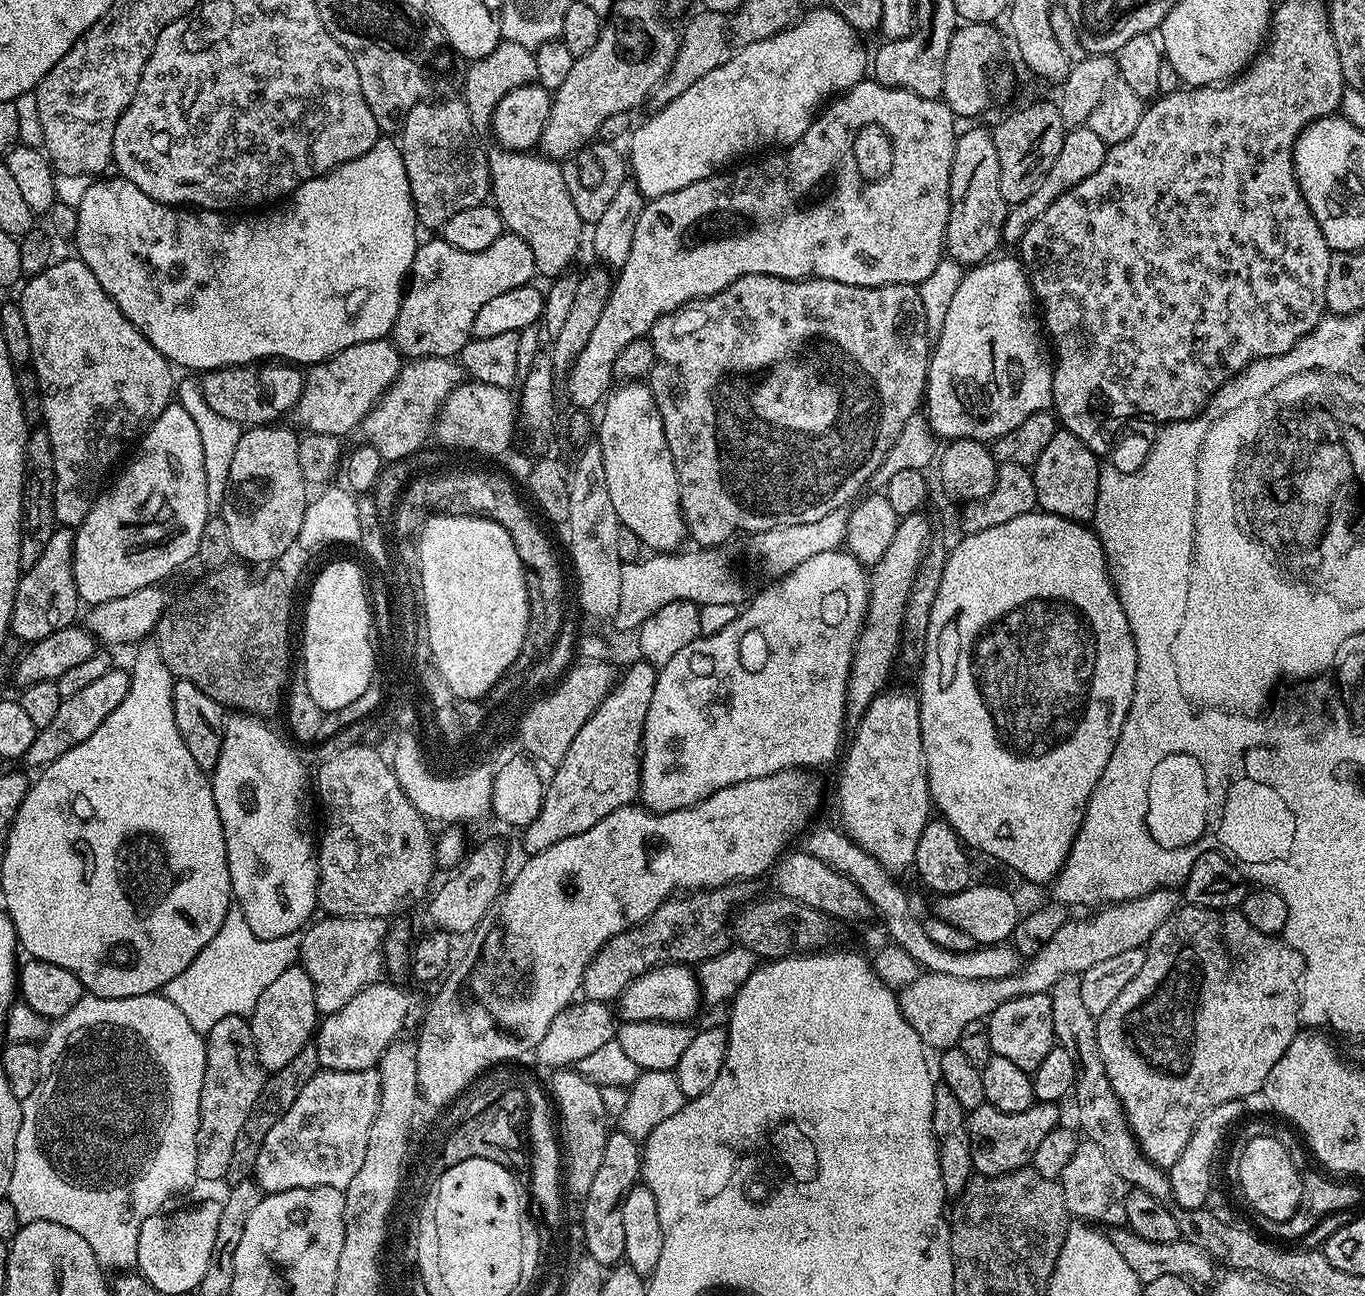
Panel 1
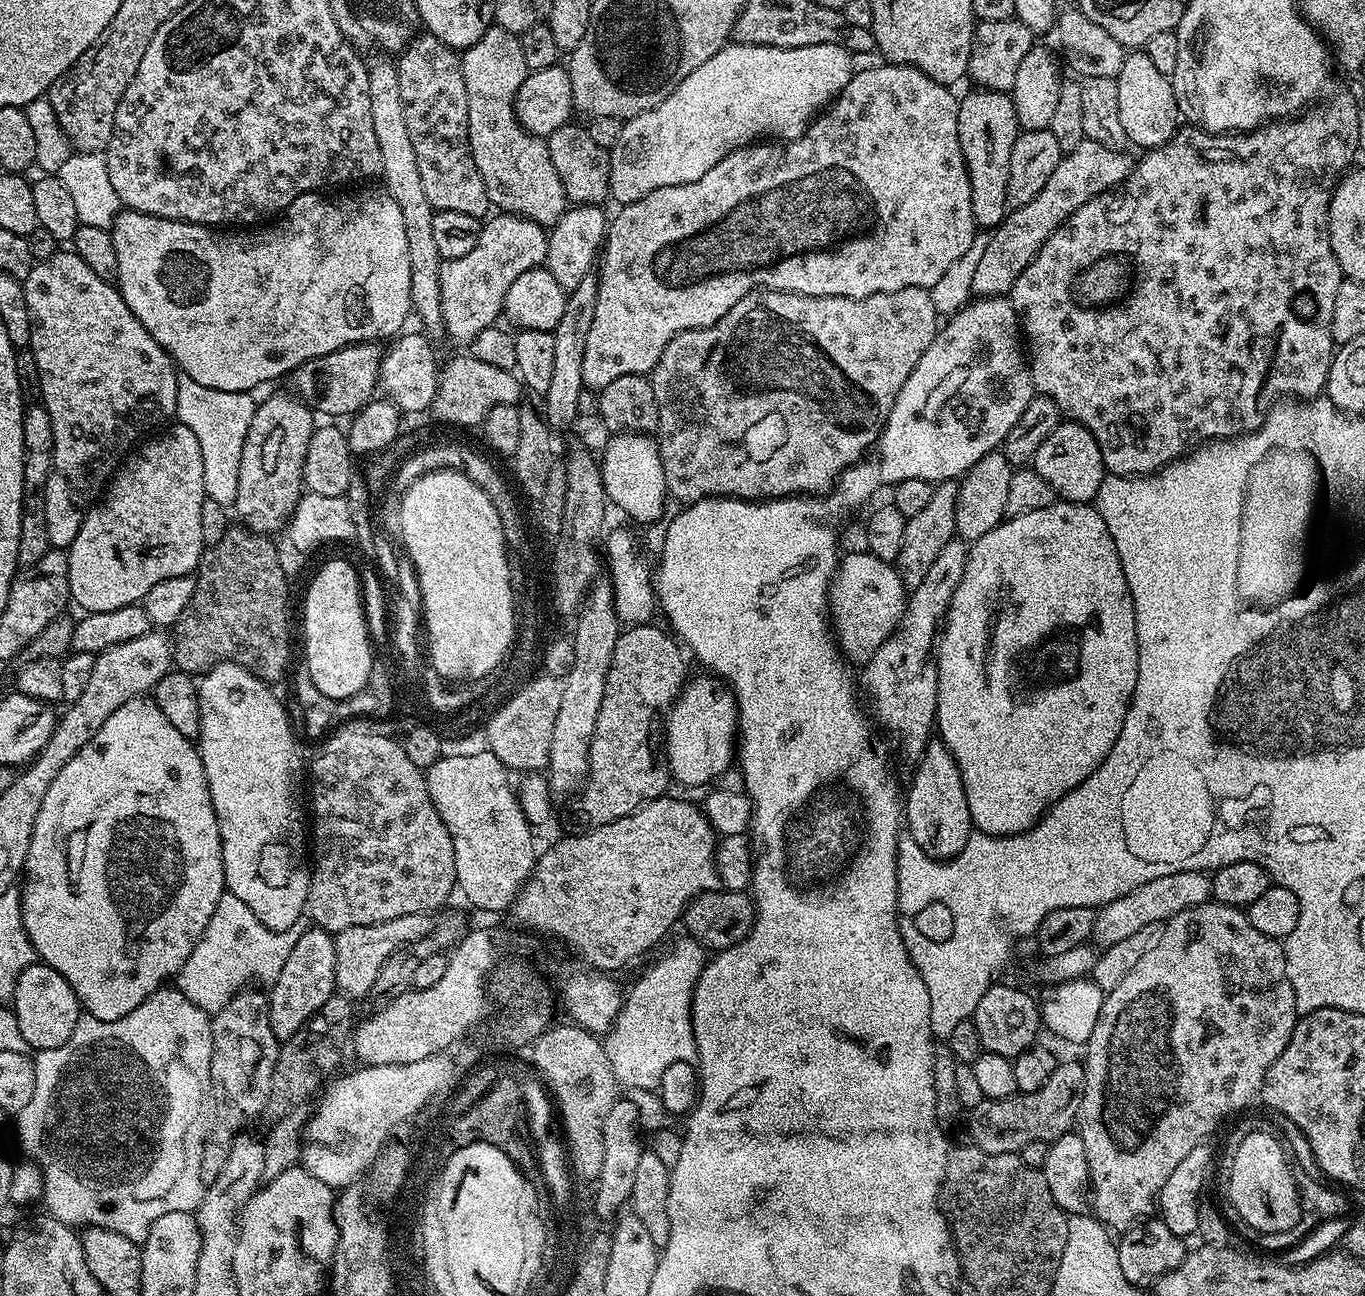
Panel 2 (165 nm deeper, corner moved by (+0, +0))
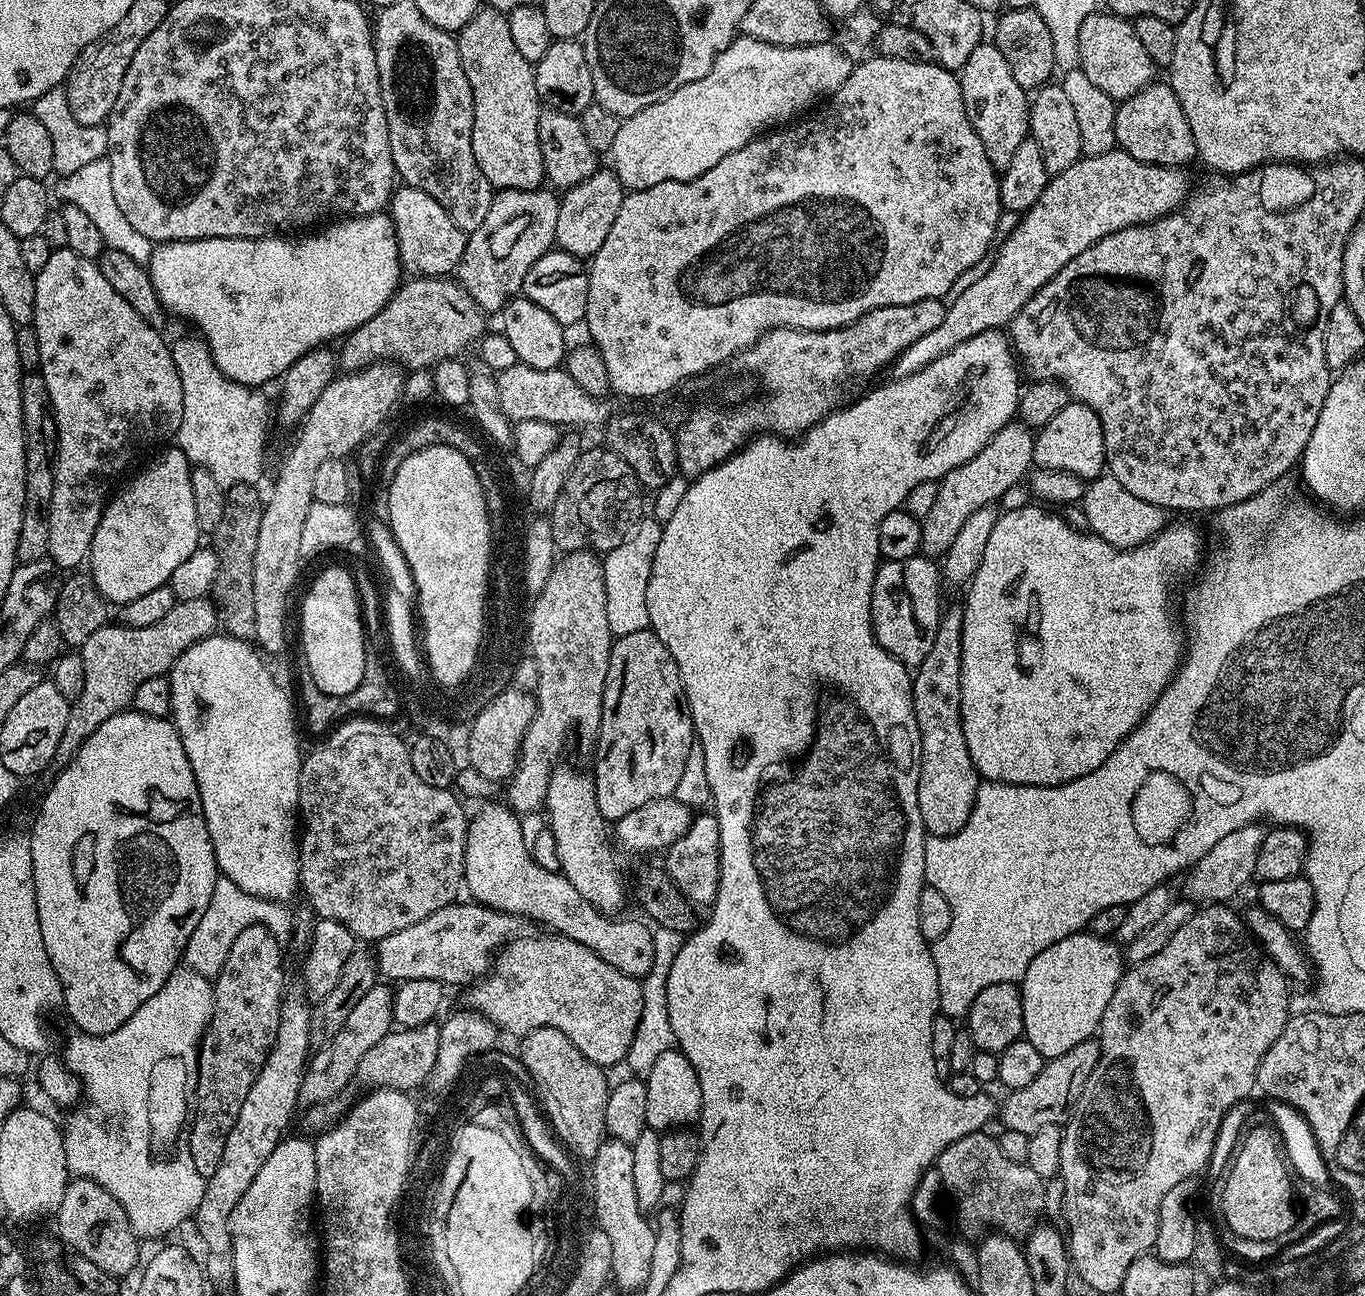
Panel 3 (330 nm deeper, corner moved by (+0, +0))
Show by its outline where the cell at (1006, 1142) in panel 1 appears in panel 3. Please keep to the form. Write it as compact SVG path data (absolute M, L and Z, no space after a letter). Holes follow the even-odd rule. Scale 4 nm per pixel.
M1093 1038L1086 1042L1078 1042L1078 1046L1074 1046L1074 1050L1066 1050L1066 1054L1058 1054L1058 1058L1047 1061L1042 1074L1038 1074L1038 1078L1034 1078L1034 1082L1030 1082L1030 1086L1014 1088L1007 1093L1008 1097L1005 1098L1004 1104L1002 1100L1002 1107L998 1112L998 1120L1001 1120L1001 1125L1005 1129L1017 1131L1026 1136L1032 1136L1038 1130L1042 1130L1042 1126L1063 1125L1072 1115L1072 1109L1076 1107L1076 1103L1080 1101L1080 1095L1094 1070L1094 1066L1098 1066L1099 1057L1100 1042L1099 1039Z

